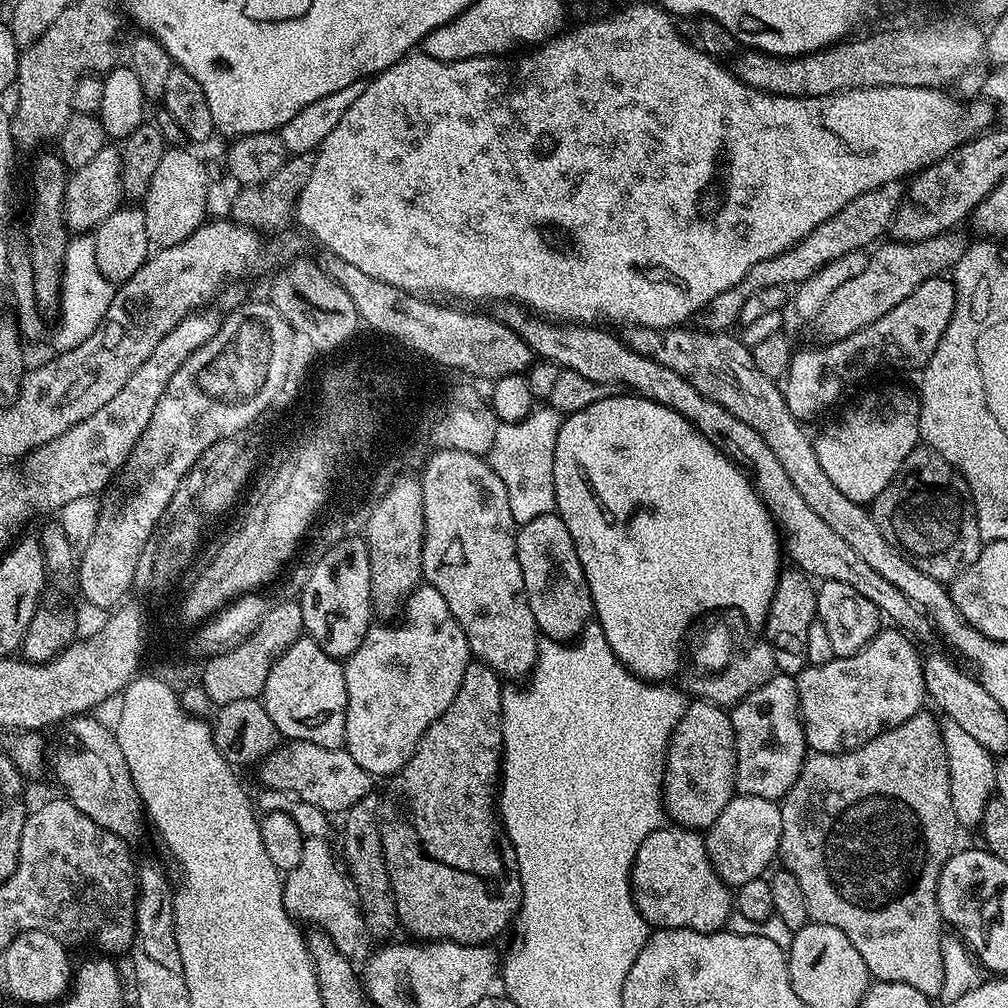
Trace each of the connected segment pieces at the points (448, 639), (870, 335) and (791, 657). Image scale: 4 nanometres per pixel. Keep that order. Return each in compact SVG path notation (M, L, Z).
M427 582L421 583L419 587L413 589L406 602L408 605L404 608L404 621L401 624L373 623L366 638L362 638L362 646L358 646L358 650L354 650L354 654L347 656L342 664L346 694L348 695L344 748L350 754L350 758L354 758L354 762L358 762L358 766L362 766L362 770L366 770L373 778L379 778L379 776L391 778L402 770L402 766L406 766L406 762L410 762L424 731L444 713L446 706L450 706L450 702L454 702L454 694L458 694L458 686L462 686L462 674L466 674L466 666L470 662L468 635L464 633L462 626L458 626L454 614L450 614L450 606L446 606L446 598L442 598L442 594L438 594L438 590L434 590Z
M935 276L922 282L922 286L918 286L918 290L910 294L910 298L906 298L906 302L898 302L898 306L894 306L890 314L878 318L878 322L849 336L840 336L833 344L804 346L793 351L788 374L782 380L784 401L790 414L794 414L796 420L808 422L811 416L816 416L819 412L826 411L831 404L838 403L840 395L847 393L855 384L869 379L864 372L840 372L840 384L808 384L808 356L888 356L888 360L881 362L888 370L922 370L930 362L934 350L938 350L938 342L942 342L942 334L946 334L946 326L950 326L955 305L955 284L944 276Z
M799 570L781 571L774 598L762 629L763 639L774 650L774 662L783 675L796 676L808 664L806 638L810 626L816 621L816 589L813 577Z

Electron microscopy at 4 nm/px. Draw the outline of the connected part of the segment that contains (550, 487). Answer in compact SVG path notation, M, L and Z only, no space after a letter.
M551 406L537 407L525 420L499 423L493 446L486 455L488 465L502 478L506 498L510 498L510 514L517 525L534 522L542 514L556 512L554 494L554 446L558 442L561 413Z

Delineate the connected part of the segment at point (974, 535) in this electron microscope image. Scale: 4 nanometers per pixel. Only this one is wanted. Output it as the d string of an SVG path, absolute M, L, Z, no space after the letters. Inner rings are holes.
M917 446L902 471L870 505L871 523L922 574L951 582L978 558L982 541L972 492L963 475L927 446Z

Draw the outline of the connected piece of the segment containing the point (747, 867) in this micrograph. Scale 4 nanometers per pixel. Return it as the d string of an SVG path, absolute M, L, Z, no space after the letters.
M736 794L707 828L704 845L714 870L725 884L735 886L764 876L773 867L772 859L777 859L781 838L782 814L777 801Z

